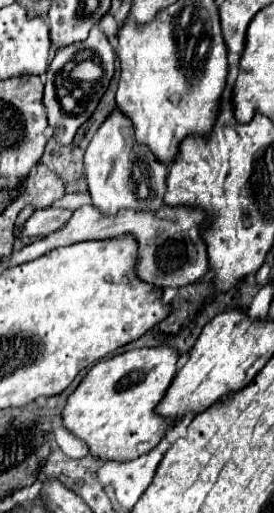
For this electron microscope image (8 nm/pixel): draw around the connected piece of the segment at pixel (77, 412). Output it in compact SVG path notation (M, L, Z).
M173 347L131 349L103 359L89 369L81 385L71 393L63 421L65 427L89 445L91 455L109 461L129 461L149 453L165 437L173 419L155 413L175 373L179 353Z

